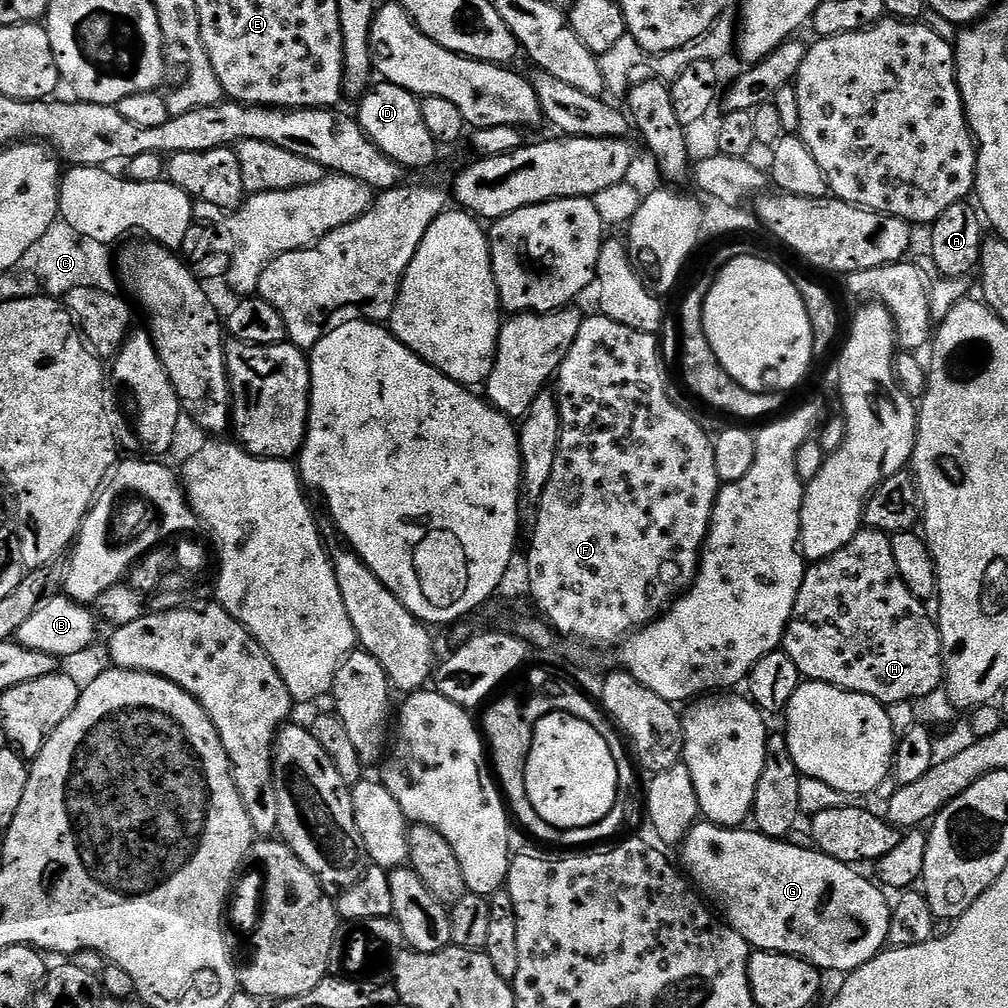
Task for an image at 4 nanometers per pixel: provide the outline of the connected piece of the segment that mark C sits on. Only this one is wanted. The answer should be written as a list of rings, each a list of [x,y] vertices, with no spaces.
[[[57,222],[34,242],[34,246],[28,251],[27,259],[32,260],[30,271],[40,280],[40,287],[47,295],[53,298],[64,298],[70,290],[106,290],[117,291],[118,268],[114,263],[114,252],[109,245],[102,242],[94,242],[94,238],[85,238],[78,234],[74,226],[63,222]]]

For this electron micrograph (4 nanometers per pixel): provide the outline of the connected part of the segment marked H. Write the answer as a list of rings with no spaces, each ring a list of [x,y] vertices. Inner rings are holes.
[[[865,527],[838,554],[815,561],[805,571],[788,629],[784,631],[782,651],[798,666],[805,681],[817,680],[847,692],[866,694],[885,706],[920,702],[923,696],[932,696],[939,688],[941,691],[945,683],[940,630],[924,608],[927,608],[925,601],[910,594],[906,582],[902,582],[902,574],[898,574],[891,535]]]

